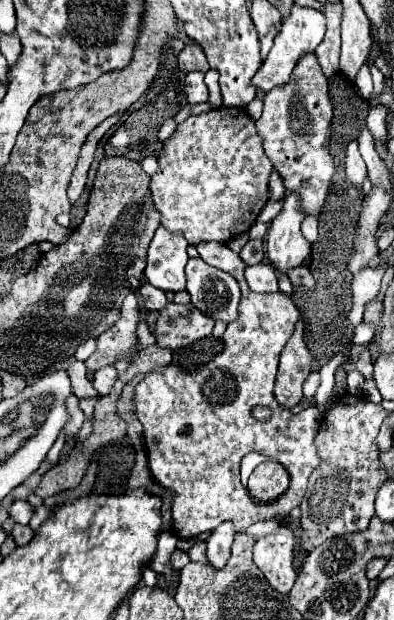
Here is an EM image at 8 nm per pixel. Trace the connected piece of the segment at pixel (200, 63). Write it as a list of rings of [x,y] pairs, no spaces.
[[[187,44],[181,54],[179,54],[179,70],[181,72],[193,72],[193,70],[201,70],[207,72],[209,70],[209,62],[205,58],[205,52],[201,50],[201,46],[197,44]]]

